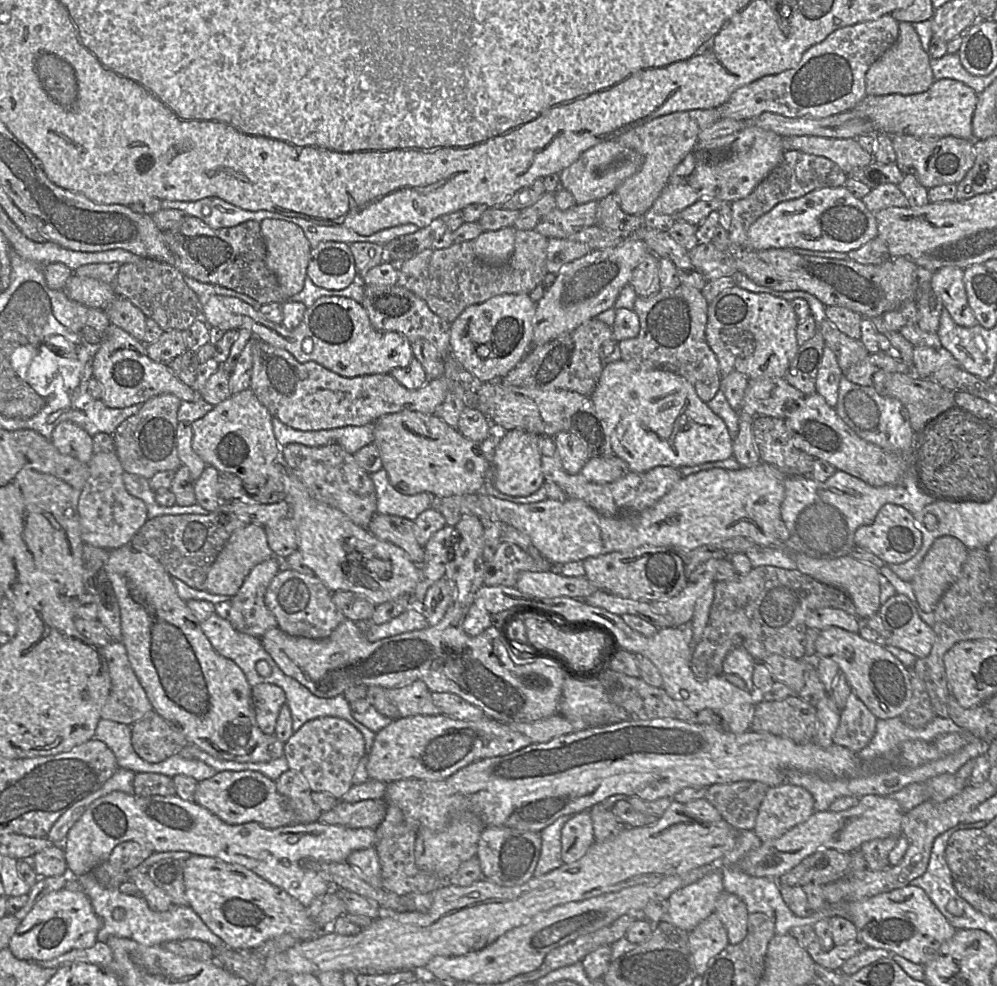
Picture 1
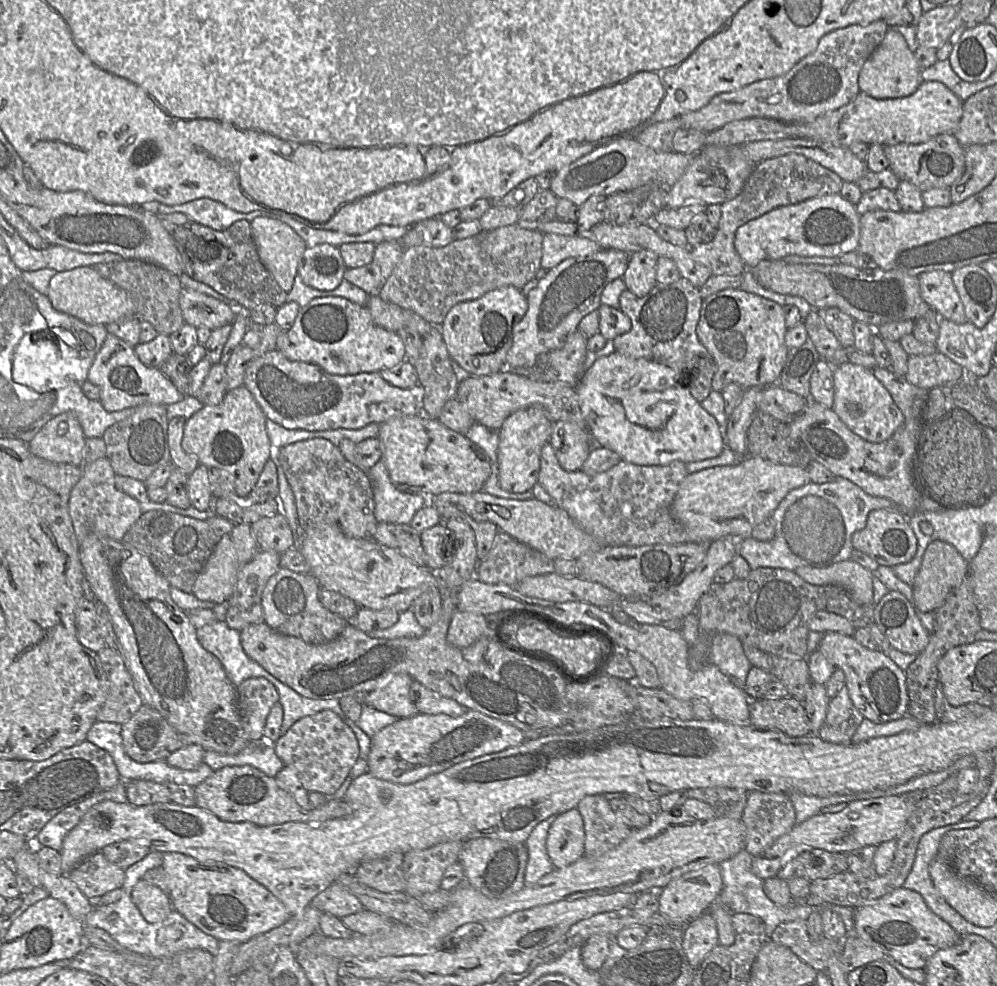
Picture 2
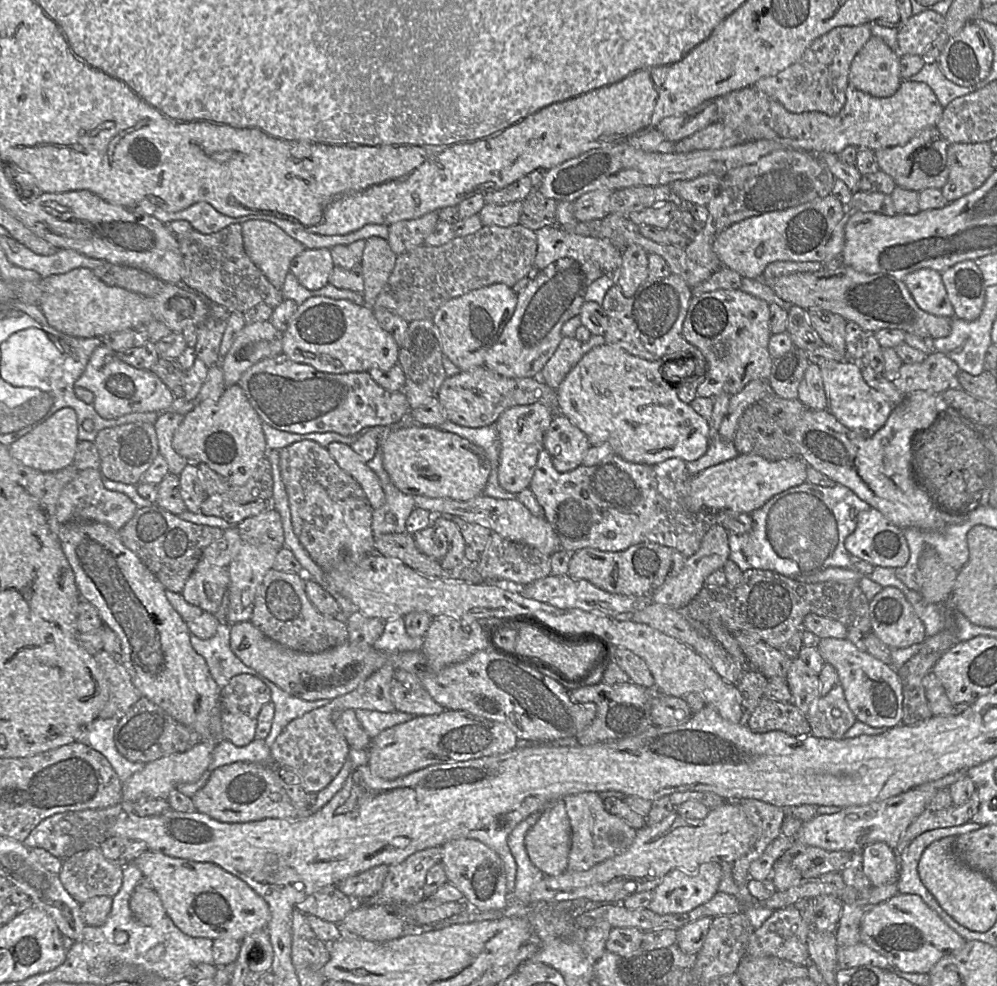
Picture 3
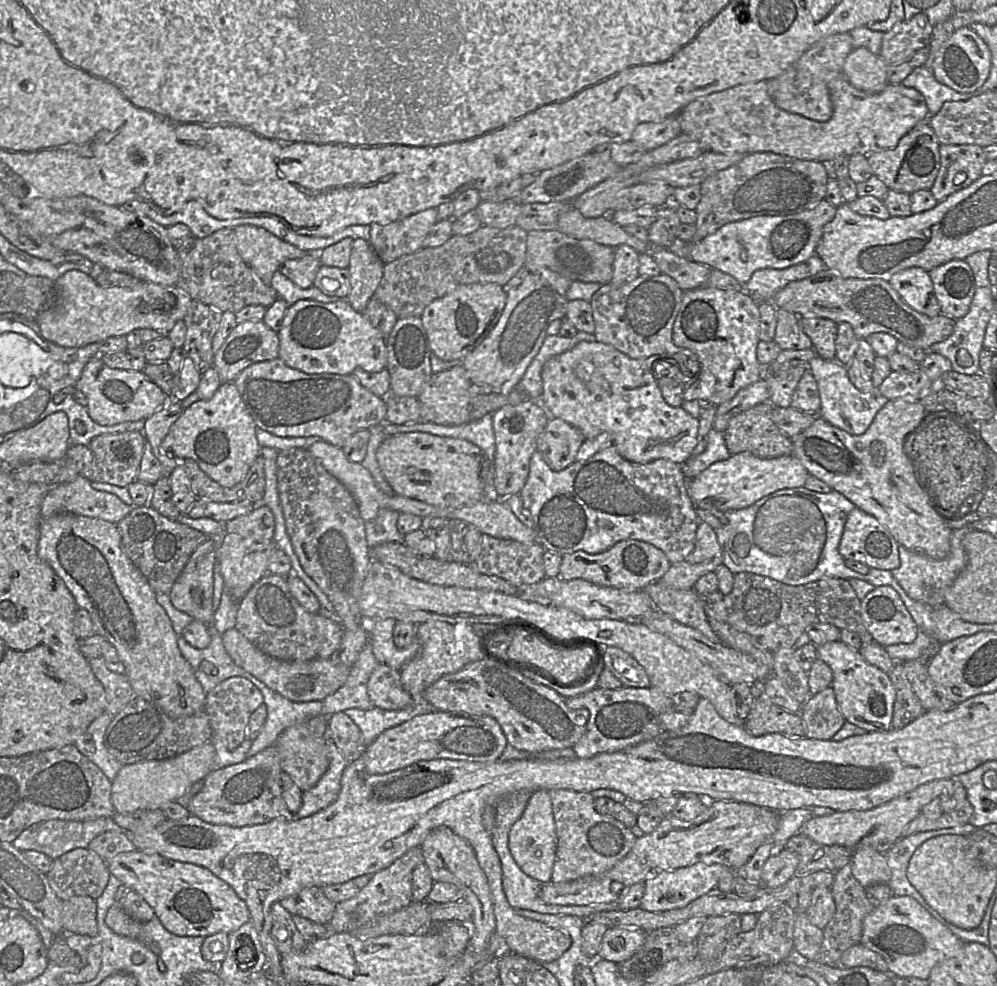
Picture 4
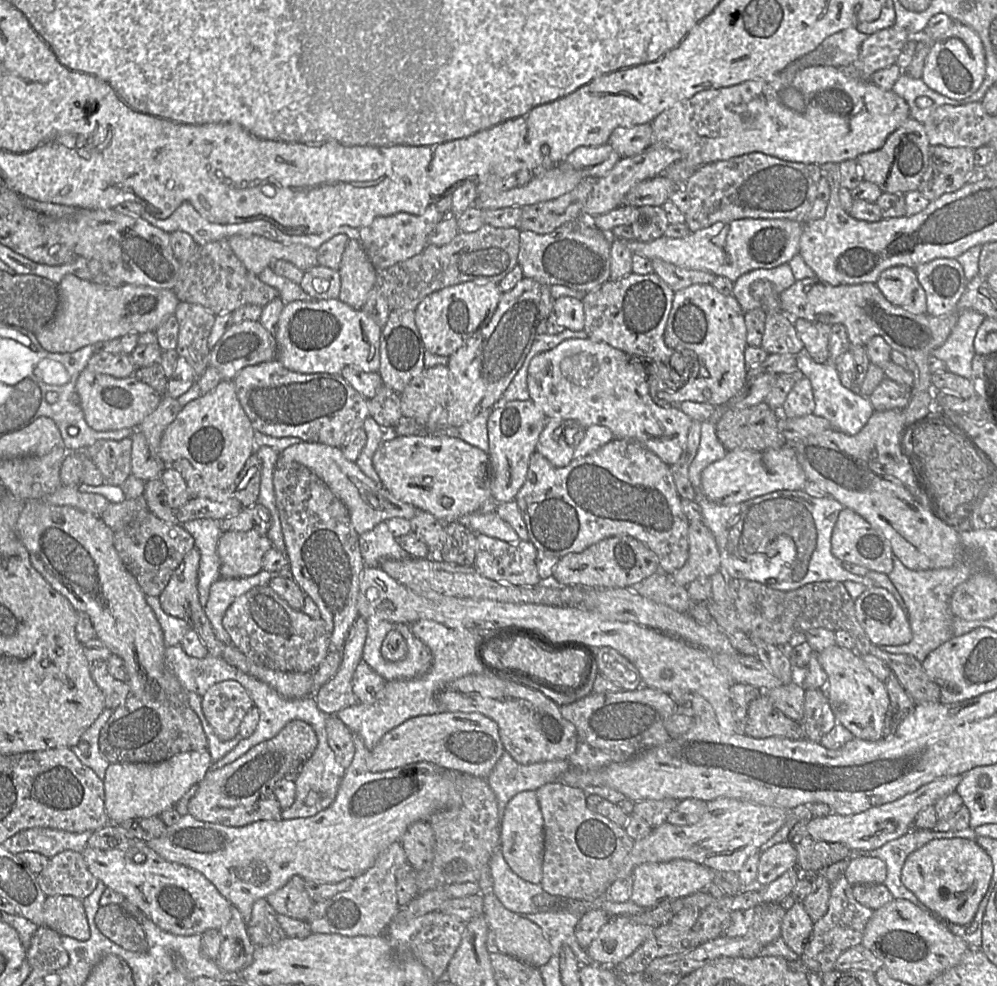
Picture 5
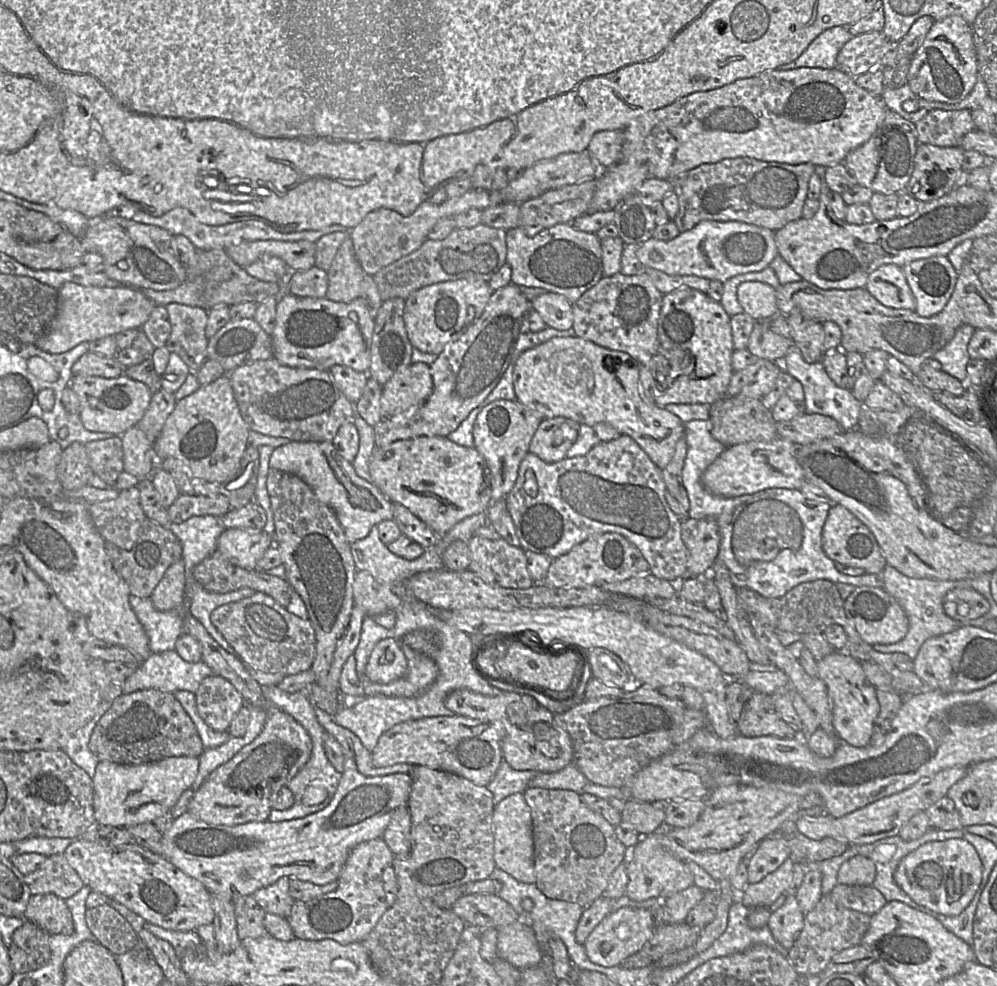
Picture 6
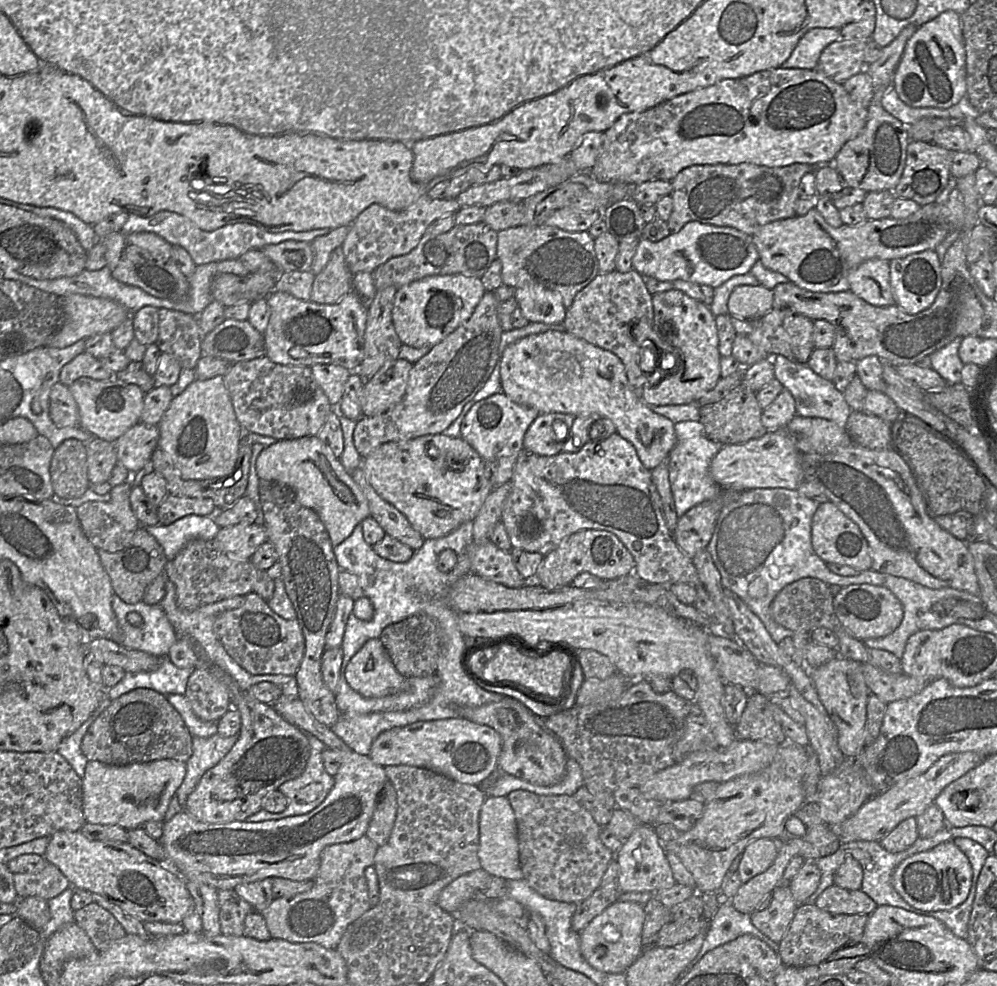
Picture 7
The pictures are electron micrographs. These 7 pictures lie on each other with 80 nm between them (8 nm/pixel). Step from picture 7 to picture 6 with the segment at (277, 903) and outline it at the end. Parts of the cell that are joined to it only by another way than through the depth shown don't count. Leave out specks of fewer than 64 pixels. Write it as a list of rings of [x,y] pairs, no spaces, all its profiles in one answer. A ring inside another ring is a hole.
[[[382,838],[362,842],[349,853],[336,890],[308,901],[297,900],[286,918],[297,939],[332,939],[340,944],[361,941],[389,908],[383,887],[383,871],[395,858]]]

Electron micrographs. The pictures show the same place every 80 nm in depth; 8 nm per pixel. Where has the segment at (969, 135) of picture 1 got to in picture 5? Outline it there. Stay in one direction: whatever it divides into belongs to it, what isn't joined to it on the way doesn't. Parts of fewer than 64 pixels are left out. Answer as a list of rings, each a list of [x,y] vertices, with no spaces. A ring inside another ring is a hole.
[[[810,66],[798,71],[794,76],[791,76],[791,73],[786,73],[786,71],[782,70],[780,73],[772,76],[745,81],[737,85],[704,90],[698,92],[691,98],[677,102],[673,107],[666,109],[650,122],[653,132],[653,143],[651,147],[667,147],[671,150],[678,151],[681,154],[680,161],[684,161],[689,165],[694,165],[695,167],[701,167],[709,163],[728,160],[732,157],[742,156],[754,152],[763,153],[785,161],[800,162],[805,164],[822,165],[827,163],[840,163],[844,160],[856,159],[863,153],[881,148],[888,136],[909,117],[910,107],[908,103],[892,90],[881,89],[868,80],[851,76],[841,69],[833,66]],[[788,86],[794,87],[803,95],[806,104],[804,112],[796,112],[786,107],[781,102],[780,92]]]

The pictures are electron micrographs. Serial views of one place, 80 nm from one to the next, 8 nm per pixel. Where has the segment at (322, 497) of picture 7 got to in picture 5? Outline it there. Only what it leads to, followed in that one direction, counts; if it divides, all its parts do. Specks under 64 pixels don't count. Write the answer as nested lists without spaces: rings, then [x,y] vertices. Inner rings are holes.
[[[300,442],[280,452],[285,460],[298,462],[314,472],[347,507],[351,523],[360,535],[392,518],[410,520],[417,512],[414,506],[394,497],[382,485],[367,477],[355,462],[349,461],[340,448],[316,442]]]

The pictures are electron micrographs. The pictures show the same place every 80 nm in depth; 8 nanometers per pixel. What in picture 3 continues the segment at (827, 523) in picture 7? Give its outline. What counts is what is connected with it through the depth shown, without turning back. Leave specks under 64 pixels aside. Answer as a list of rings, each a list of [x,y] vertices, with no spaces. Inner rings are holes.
[[[867,509],[857,516],[855,530],[846,537],[844,547],[851,556],[856,556],[872,566],[898,568],[906,565],[909,548],[904,530],[891,524],[878,510]]]

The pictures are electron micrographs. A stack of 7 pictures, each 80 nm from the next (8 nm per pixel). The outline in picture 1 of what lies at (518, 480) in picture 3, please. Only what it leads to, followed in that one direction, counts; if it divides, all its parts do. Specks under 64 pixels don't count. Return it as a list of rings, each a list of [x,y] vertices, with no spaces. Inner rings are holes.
[[[519,429],[506,431],[499,440],[491,463],[495,488],[506,495],[523,497],[539,490],[545,480],[538,447],[539,436]]]

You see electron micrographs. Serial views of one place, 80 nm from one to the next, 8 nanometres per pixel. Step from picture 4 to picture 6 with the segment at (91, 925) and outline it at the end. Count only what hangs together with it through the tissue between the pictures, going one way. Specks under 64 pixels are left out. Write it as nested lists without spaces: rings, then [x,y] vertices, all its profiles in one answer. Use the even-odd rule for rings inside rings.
[[[53,894],[32,895],[23,918],[50,934],[71,935],[75,931],[65,900]]]

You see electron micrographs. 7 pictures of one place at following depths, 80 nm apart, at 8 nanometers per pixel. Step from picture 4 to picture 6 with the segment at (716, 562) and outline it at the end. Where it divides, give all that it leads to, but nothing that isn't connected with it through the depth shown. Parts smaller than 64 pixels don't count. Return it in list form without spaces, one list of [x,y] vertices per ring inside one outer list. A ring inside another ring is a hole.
[[[712,518],[682,519],[681,537],[688,552],[687,571],[683,579],[702,579],[718,558],[720,534]]]

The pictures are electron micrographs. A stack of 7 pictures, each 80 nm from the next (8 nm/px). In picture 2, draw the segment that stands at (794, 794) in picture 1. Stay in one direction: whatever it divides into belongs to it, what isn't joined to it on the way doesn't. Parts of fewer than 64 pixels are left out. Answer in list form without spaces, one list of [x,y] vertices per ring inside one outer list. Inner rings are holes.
[[[759,791],[748,792],[741,820],[746,826],[745,849],[753,857],[762,855],[797,824],[789,795]]]

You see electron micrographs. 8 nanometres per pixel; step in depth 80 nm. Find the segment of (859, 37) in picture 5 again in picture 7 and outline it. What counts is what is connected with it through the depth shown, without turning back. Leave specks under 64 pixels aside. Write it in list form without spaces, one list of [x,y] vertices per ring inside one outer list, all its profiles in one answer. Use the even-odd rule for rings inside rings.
[[[813,28],[804,34],[781,67],[816,70],[822,51],[841,38],[837,28]]]

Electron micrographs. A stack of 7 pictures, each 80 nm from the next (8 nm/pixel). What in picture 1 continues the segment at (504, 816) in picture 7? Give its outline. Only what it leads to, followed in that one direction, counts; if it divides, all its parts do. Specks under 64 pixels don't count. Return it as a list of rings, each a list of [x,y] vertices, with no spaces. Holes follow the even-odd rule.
[[[588,811],[574,814],[561,831],[561,858],[564,864],[582,858],[594,844],[594,832]]]

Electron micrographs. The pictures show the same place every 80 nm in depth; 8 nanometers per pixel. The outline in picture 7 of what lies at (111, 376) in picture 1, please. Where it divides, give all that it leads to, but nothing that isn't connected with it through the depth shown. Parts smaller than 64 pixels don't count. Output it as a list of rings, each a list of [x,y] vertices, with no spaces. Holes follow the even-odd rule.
[[[81,377],[70,386],[80,414],[80,426],[97,438],[116,442],[132,426],[140,422],[144,406],[145,393],[130,383],[117,379],[95,380]]]

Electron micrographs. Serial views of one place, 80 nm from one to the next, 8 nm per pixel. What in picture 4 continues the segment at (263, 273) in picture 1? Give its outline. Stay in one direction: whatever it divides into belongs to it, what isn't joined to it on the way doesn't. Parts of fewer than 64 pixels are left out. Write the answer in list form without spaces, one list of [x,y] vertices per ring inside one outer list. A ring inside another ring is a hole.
[[[223,228],[205,238],[192,236],[180,249],[180,275],[176,286],[186,291],[192,300],[221,312],[236,313],[251,305],[271,306],[278,294],[245,263],[236,247],[233,228]]]

